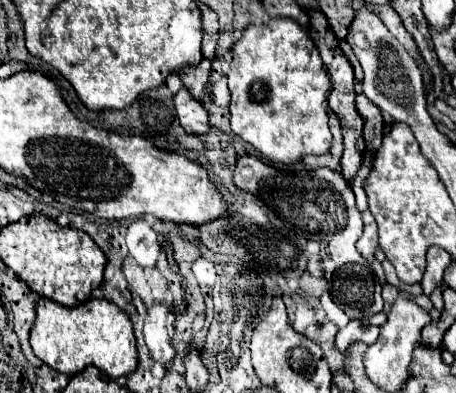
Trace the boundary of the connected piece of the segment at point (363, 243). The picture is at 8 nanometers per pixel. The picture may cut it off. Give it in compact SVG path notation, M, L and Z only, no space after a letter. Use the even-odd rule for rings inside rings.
M370 210L362 212L362 218L364 218L364 234L356 242L356 248L368 262L374 262L374 250L378 246L378 228Z

